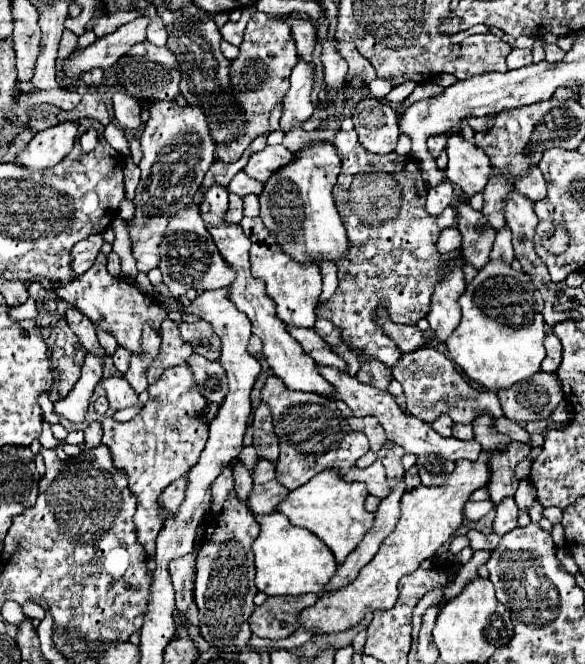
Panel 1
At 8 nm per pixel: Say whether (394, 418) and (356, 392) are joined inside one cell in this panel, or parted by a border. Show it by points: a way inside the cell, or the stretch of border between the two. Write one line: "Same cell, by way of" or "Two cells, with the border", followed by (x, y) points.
Same cell, by way of (380, 408)

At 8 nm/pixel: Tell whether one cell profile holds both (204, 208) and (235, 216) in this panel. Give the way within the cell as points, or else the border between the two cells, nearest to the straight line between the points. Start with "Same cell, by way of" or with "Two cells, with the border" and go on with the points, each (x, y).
Two cells, with the border (225, 222), (225, 215), (229, 210), (228, 192)

